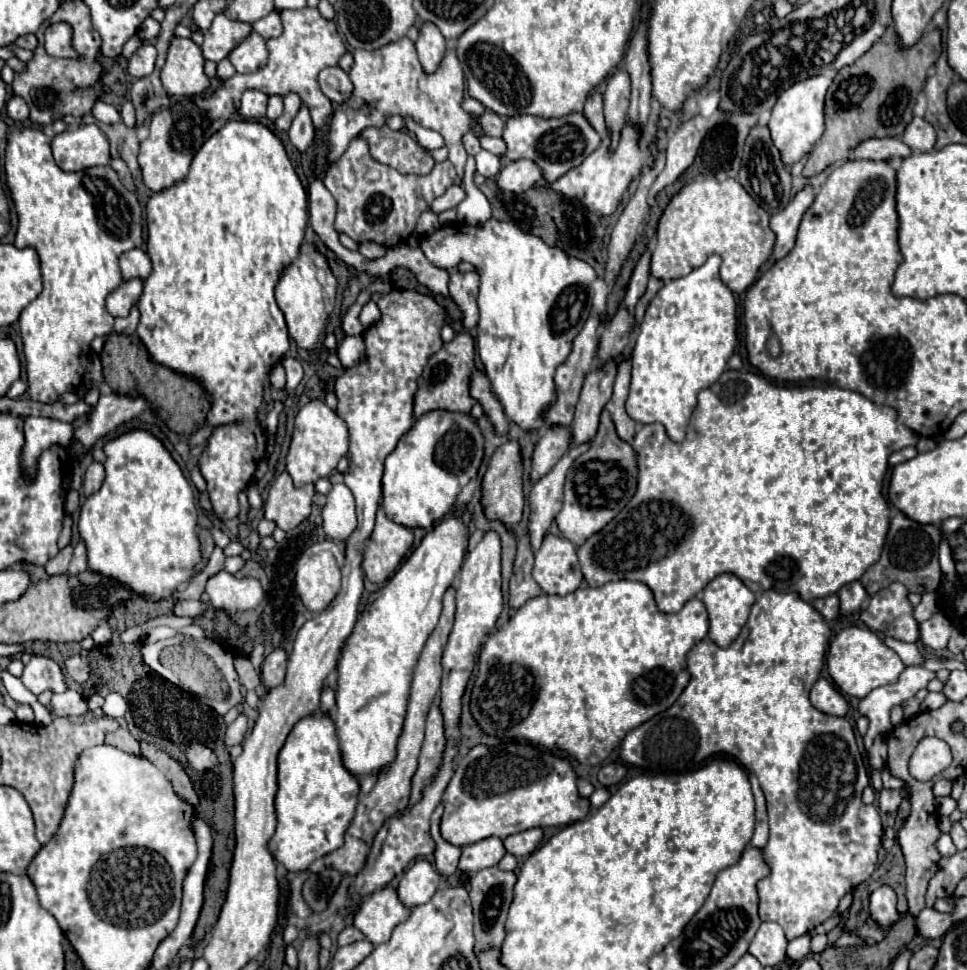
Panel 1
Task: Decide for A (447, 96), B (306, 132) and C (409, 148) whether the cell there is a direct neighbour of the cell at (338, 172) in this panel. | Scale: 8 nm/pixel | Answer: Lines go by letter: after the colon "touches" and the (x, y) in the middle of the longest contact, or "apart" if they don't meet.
A: touches (342, 155)
B: apart
C: touches (391, 166)

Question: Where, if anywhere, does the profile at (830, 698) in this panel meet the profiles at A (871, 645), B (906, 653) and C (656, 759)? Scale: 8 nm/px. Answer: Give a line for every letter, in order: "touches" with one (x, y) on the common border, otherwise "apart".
A: touches (839, 690)
B: apart
C: touches (818, 709)

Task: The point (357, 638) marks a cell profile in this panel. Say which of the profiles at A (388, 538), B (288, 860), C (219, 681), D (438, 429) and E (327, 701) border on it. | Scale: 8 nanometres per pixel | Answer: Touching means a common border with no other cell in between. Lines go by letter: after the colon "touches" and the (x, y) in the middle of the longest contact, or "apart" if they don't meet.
A: touches (397, 568)
B: touches (340, 751)
C: apart
D: touches (441, 519)
E: touches (335, 700)

